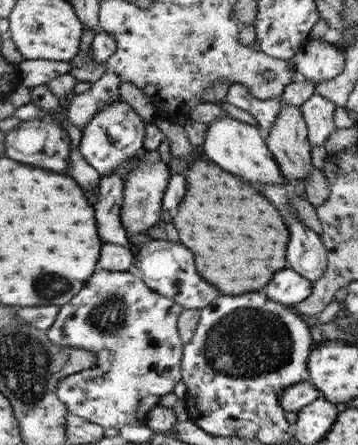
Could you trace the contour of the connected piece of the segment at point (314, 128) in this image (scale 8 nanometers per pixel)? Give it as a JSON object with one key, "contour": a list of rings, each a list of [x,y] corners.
{"contour":[[[313,95],[301,106],[303,118],[309,127],[310,144],[321,146],[336,129],[333,123],[333,111],[336,104],[321,95]]]}

